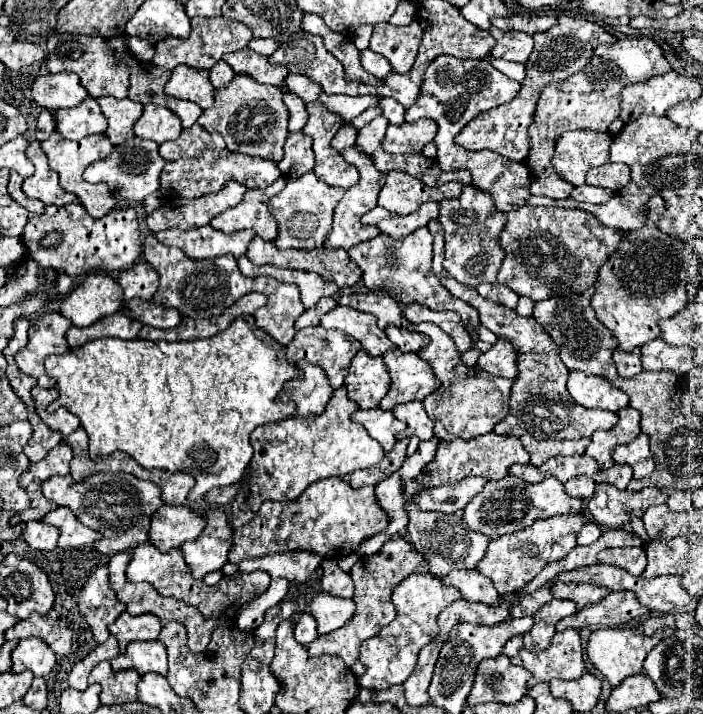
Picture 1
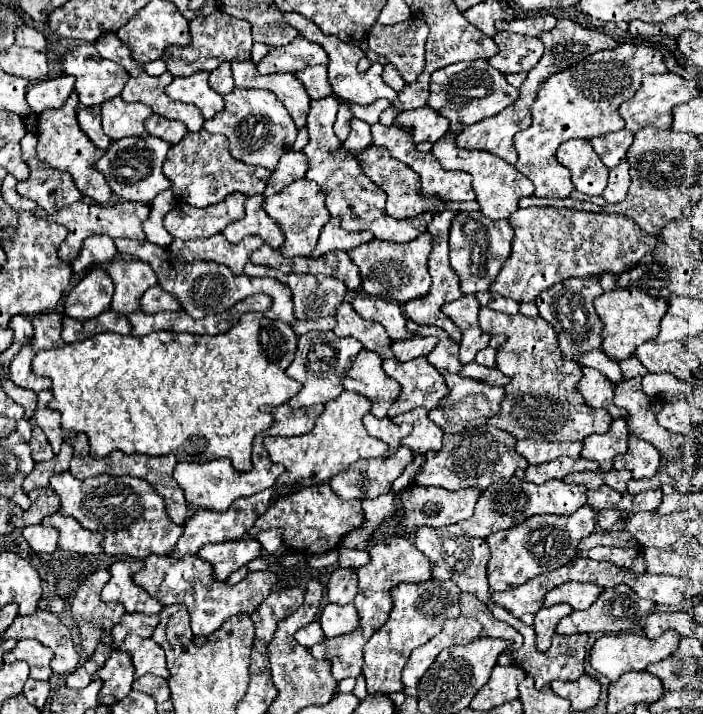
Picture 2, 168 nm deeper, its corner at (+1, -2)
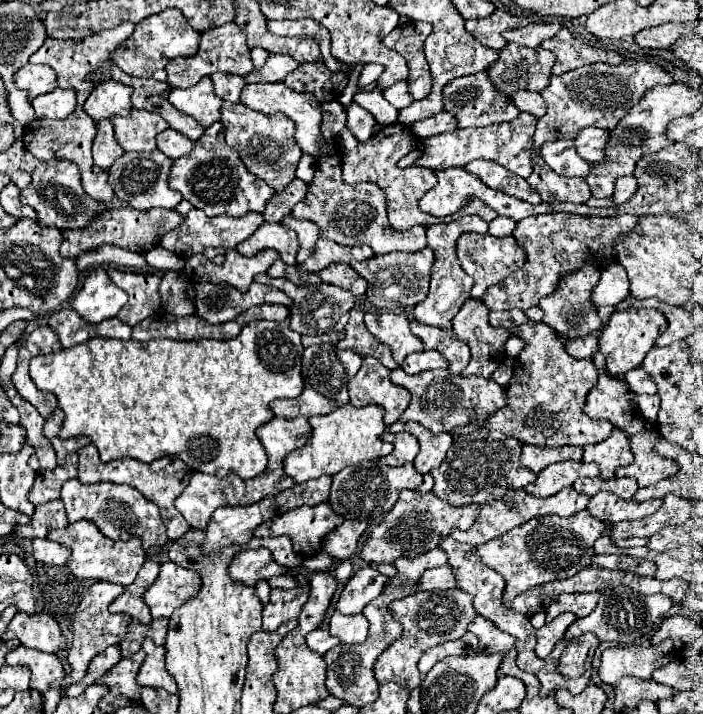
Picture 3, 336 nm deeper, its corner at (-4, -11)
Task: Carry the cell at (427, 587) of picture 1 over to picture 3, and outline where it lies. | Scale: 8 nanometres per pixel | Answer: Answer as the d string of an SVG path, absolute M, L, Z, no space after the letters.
M445 589L445 591L417 591L415 595L397 599L389 607L393 619L397 619L403 627L401 637L391 643L375 661L375 679L379 685L383 683L397 683L405 689L415 689L421 685L421 673L417 671L417 661L421 655L445 641L459 639L465 635L469 621L477 615L471 603L471 597L461 589Z

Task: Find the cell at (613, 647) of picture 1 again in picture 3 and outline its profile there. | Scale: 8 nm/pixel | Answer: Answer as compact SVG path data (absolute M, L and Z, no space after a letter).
M673 641L659 643L659 657L655 647L611 647L601 653L599 677L607 685L617 685L621 677L633 675L639 679L651 679L651 673L665 667L671 661Z

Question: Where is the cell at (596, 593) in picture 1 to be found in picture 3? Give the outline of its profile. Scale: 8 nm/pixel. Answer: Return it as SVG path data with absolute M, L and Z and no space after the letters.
M573 593L573 595L559 595L549 607L547 607L547 621L553 621L557 615L569 611L575 613L577 617L585 617L589 615L597 601L599 601L599 593Z

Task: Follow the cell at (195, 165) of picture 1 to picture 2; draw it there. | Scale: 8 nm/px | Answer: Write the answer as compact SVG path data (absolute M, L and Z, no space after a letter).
M206 130L188 132L178 144L172 146L168 160L162 166L166 178L172 182L172 192L180 202L204 208L218 204L232 192L246 196L262 194L270 178L270 170L260 166L248 166L228 154L228 140L221 134L210 134Z

